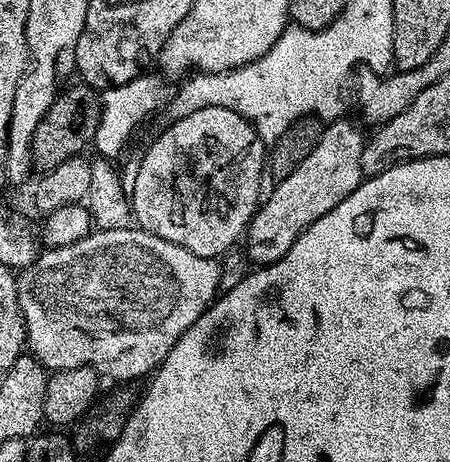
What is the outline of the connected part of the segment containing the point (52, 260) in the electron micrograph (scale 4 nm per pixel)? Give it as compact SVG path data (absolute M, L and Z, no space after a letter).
M139 227L100 229L89 233L81 241L75 241L70 245L45 248L33 265L19 270L16 279L18 307L22 311L22 319L24 320L27 352L39 359L44 364L44 368L49 371L90 365L105 378L113 377L116 381L132 381L135 377L144 376L144 378L147 378L149 374L159 369L168 352L174 347L174 343L178 343L180 336L207 311L208 306L213 301L217 300L220 293L221 270L222 265L217 258L194 255L194 251L186 251L186 247L178 247L178 243L170 243L166 239L158 239L158 235L147 233L145 229Z

